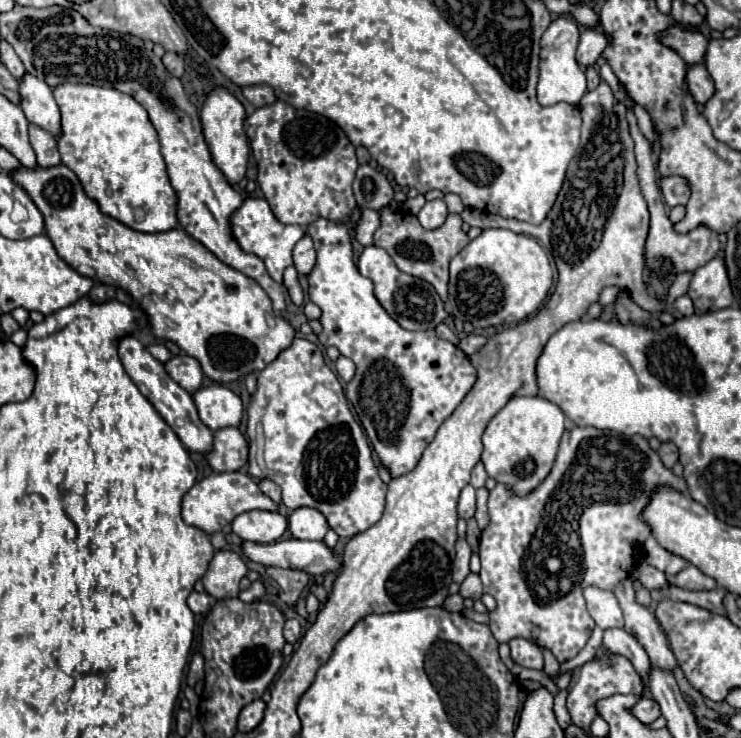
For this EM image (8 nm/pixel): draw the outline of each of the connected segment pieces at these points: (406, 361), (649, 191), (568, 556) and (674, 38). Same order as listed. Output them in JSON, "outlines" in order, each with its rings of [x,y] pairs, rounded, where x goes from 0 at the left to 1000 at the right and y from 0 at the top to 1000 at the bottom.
{"outlines":[[[[479,282],[479,287],[466,301],[447,301],[430,295],[414,306],[414,314],[422,322],[428,341],[428,355],[417,371],[417,404],[436,420],[436,450],[430,453],[430,463],[436,469],[455,469],[457,477],[474,485],[482,496],[482,507],[468,520],[466,534],[471,545],[479,550],[511,623],[528,637],[528,645],[536,648],[555,640],[563,631],[571,610],[587,593],[590,580],[611,561],[611,556],[622,547],[628,534],[638,526],[644,515],[644,501],[614,466],[590,458],[587,447],[547,447],[517,420],[517,415],[503,398],[503,382],[487,374],[476,355],[476,331],[471,309],[479,309],[484,295],[487,285]]],[[[814,87],[808,92],[808,103],[825,117],[827,122],[827,130],[830,136],[835,136],[838,141],[843,141],[846,146],[846,165],[849,165],[849,179],[852,179],[852,187],[857,192],[857,214],[860,214],[860,241],[862,241],[862,249],[865,249],[865,260],[868,260],[868,268],[873,271],[873,279],[876,279],[876,293],[879,293],[879,309],[876,309],[876,320],[873,320],[873,333],[870,333],[870,350],[873,350],[873,360],[879,366],[889,366],[892,360],[892,352],[895,350],[903,350],[911,360],[911,369],[938,369],[941,363],[946,363],[949,358],[954,358],[957,352],[962,352],[970,339],[973,339],[973,328],[968,322],[968,317],[962,312],[957,312],[954,306],[943,306],[927,317],[914,317],[908,312],[908,304],[906,298],[900,295],[897,290],[897,274],[895,274],[895,266],[892,266],[892,257],[887,252],[887,236],[884,236],[884,228],[881,228],[881,217],[879,217],[879,198],[873,192],[873,187],[865,182],[862,171],[860,171],[860,160],[854,154],[854,144],[857,138],[849,133],[849,127],[835,117],[835,108],[833,103],[827,100],[825,89],[822,87]]],[[[776,577],[760,588],[741,645],[711,672],[700,672],[692,661],[684,661],[684,656],[671,656],[660,669],[660,713],[646,729],[646,780],[652,802],[663,805],[671,816],[671,824],[660,829],[660,851],[668,867],[717,867],[722,875],[738,878],[754,900],[776,892],[803,851],[803,843],[789,824],[787,797],[806,794],[830,799],[830,791],[849,783],[865,753],[865,743],[860,740],[879,726],[879,713],[865,702],[868,688],[876,683],[879,669],[892,659],[927,669],[924,648],[911,645],[895,631],[873,593],[798,577]]],[[[916,33],[903,35],[889,46],[892,60],[911,68],[927,87],[946,87],[954,70],[954,51],[946,43],[924,41]]]]}

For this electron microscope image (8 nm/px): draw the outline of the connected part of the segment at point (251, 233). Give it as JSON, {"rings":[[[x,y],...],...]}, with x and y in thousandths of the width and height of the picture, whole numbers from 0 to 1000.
{"rings":[[[339,266],[339,304],[323,304],[323,298],[317,298],[317,290],[312,295],[312,304],[314,304],[314,320],[325,331],[325,336],[331,341],[341,341],[344,347],[355,350],[366,377],[374,379],[374,382],[382,382],[382,366],[395,358],[393,339],[401,331],[401,325],[412,317],[412,312],[406,306],[379,304],[368,293],[368,285],[360,276],[360,271],[350,271],[350,268],[341,268],[341,266]]]}

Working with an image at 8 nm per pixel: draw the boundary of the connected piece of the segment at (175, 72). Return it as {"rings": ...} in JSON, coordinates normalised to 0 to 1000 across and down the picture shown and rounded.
{"rings":[[[223,70],[223,76],[217,81],[220,81],[220,89],[225,92],[225,98],[231,98],[231,103],[239,103],[239,106],[247,103],[247,98],[250,98],[247,76],[233,73],[233,70]]]}

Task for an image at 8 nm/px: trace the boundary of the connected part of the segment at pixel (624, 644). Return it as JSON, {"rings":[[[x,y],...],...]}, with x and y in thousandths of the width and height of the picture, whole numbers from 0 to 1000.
{"rings":[[[822,851],[816,854],[816,862],[814,862],[814,875],[822,881],[822,883],[830,883],[830,886],[841,886],[846,889],[860,913],[865,916],[865,921],[873,927],[873,916],[879,911],[879,897],[876,897],[876,889],[873,883],[868,881],[868,875],[843,854],[838,851]]]}

